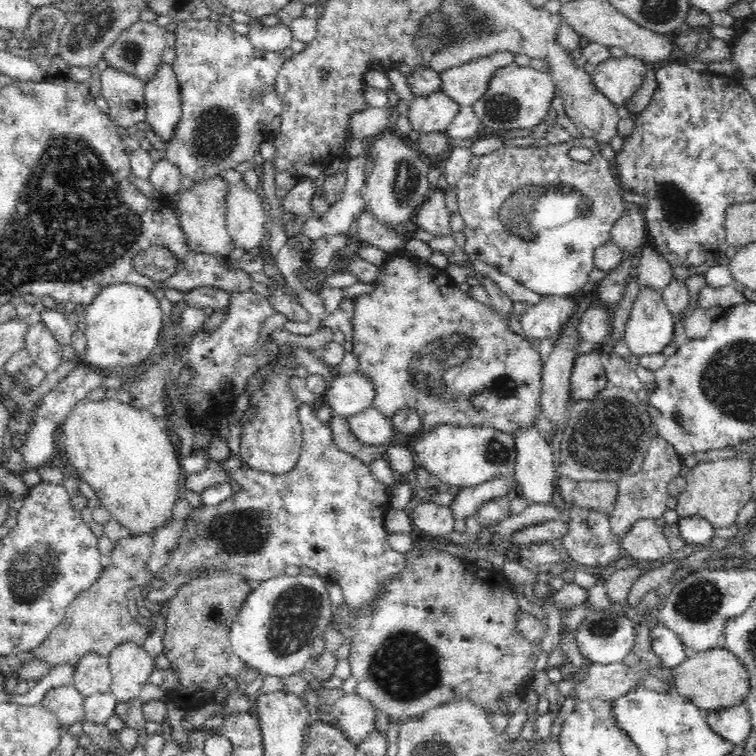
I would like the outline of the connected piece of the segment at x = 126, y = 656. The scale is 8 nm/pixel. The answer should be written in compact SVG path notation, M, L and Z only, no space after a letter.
M126 644L114 649L109 659L113 678L110 694L122 704L140 700L154 669L152 658L144 649Z

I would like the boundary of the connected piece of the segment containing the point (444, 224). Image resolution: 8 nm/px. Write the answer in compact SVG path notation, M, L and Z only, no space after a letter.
M433 189L418 210L416 222L420 228L432 235L452 236L454 232L452 222L450 222L452 215L453 212L446 206L444 191L442 189Z

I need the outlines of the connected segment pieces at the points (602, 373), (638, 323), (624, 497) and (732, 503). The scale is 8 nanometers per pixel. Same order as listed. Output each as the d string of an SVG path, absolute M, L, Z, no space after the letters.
M598 351L584 354L577 360L572 377L572 399L592 401L609 386L609 377Z
M643 286L629 319L623 337L632 353L639 357L661 354L674 342L674 314L664 302L663 289Z
M655 433L653 439L648 446L646 458L642 464L642 468L634 474L634 476L626 476L618 479L621 488L621 502L617 510L608 518L610 525L611 540L615 542L615 546L621 546L628 532L632 530L632 526L643 518L660 518L668 509L669 499L671 498L668 491L673 479L680 475L683 468L683 456L678 453L676 447L669 444L659 434Z
M746 457L700 461L685 476L687 485L677 500L676 511L679 520L692 516L702 516L716 525L716 528L736 525L738 514L752 498L749 483L752 466L752 460Z

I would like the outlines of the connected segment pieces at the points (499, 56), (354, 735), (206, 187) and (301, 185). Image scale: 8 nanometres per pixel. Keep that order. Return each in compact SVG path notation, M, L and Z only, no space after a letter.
M498 52L482 57L462 66L446 70L442 91L456 99L462 106L474 105L488 94L490 84L498 70L514 63L514 55Z
M346 693L333 704L330 712L334 723L355 745L362 744L378 730L378 726L374 725L378 716L375 706L372 701L358 694Z
M218 174L194 181L192 186L180 189L176 194L161 196L161 200L171 208L178 221L183 236L183 244L194 254L212 254L226 257L234 248L235 242L230 236L225 221L225 192L228 186Z
M302 177L292 189L288 191L286 196L281 198L280 212L291 212L296 216L304 216L305 218L320 219L323 215L316 212L316 208L312 206L315 194L311 180Z

